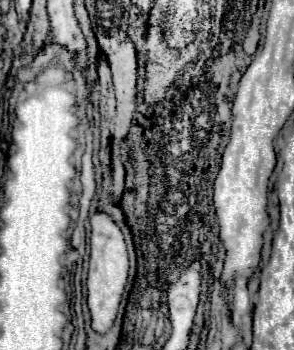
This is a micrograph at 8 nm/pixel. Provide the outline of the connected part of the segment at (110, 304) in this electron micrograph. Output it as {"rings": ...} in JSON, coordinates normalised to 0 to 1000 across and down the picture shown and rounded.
{"rings":[[[354,609],[313,614],[313,666],[306,666],[306,751],[299,751],[299,797],[293,797],[293,866],[313,906],[313,940],[327,951],[367,951],[388,929],[401,871],[415,854],[415,831],[435,791],[435,723],[415,660],[401,643]]]}

